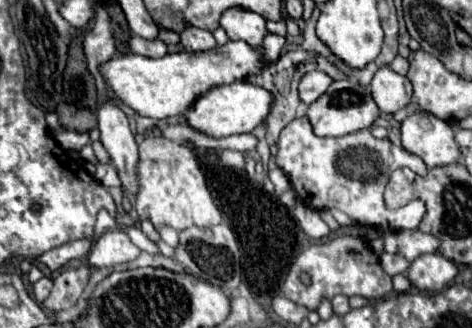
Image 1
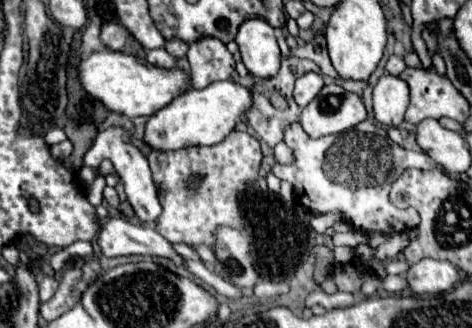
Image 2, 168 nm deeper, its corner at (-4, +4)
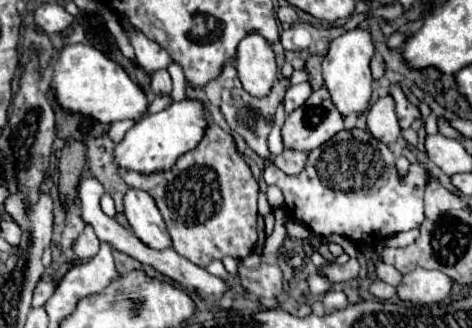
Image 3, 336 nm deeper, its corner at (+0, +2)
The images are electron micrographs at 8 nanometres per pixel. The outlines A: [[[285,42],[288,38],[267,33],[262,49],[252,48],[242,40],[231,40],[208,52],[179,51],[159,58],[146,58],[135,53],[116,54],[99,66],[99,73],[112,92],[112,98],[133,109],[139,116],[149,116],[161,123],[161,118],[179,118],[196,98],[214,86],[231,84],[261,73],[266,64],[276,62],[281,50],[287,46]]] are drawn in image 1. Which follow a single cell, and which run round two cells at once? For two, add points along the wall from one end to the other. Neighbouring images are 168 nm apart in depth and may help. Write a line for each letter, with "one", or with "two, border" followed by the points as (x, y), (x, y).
A: one

